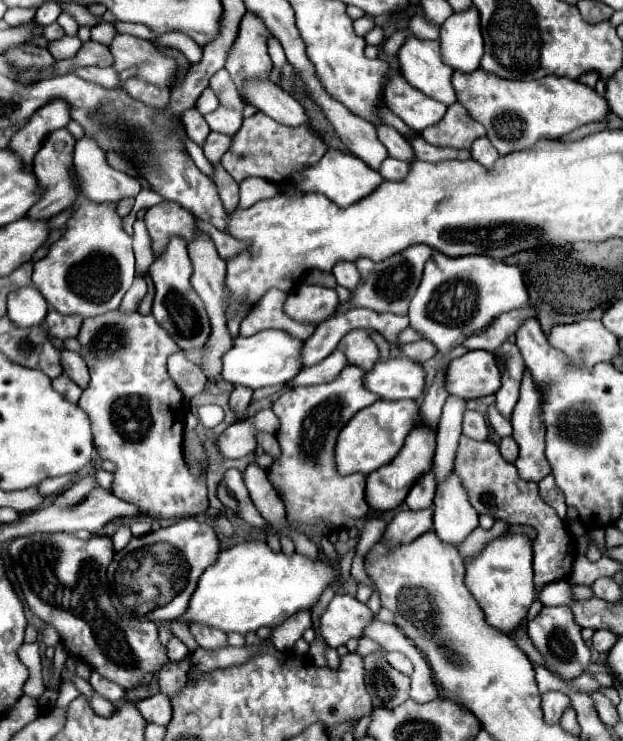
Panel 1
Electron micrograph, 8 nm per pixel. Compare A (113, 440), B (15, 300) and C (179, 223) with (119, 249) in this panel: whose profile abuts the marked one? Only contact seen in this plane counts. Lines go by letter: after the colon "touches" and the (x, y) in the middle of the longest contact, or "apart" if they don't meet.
A: touches (101, 313)
B: touches (41, 294)
C: apart

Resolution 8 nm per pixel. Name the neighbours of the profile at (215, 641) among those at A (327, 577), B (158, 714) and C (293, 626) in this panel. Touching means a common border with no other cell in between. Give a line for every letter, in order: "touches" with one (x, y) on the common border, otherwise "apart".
A: touches (208, 628)
B: apart
C: apart

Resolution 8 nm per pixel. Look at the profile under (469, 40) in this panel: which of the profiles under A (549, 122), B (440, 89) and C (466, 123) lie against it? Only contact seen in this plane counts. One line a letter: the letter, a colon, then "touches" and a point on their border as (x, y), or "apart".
A: touches (466, 71)
B: touches (442, 56)
C: apart

